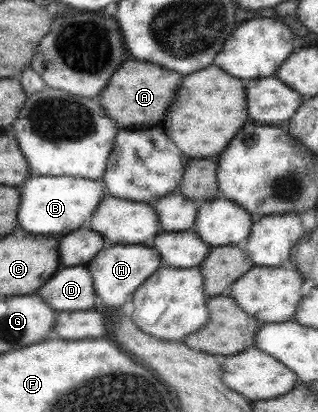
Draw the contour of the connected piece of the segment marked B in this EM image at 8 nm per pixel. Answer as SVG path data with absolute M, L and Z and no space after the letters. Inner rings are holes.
M31 175L18 188L21 200L17 229L31 234L65 236L83 226L95 212L95 206L107 195L100 180L85 180L72 176Z

